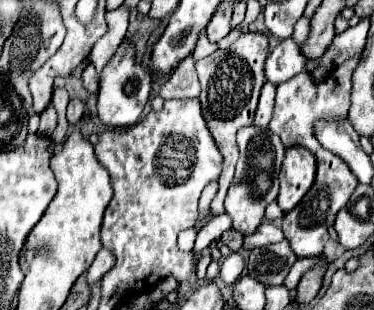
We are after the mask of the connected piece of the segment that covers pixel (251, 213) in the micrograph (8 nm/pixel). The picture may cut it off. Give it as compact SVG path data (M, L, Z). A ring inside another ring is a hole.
M257 126L241 128L237 132L237 144L239 144L241 156L237 162L235 178L225 196L225 212L231 216L233 228L247 236L247 234L253 234L257 226L261 224L265 206L277 198L277 190L279 190L277 176L279 176L283 154L285 154L285 146L279 140L279 136L275 136L271 130L257 128Z

